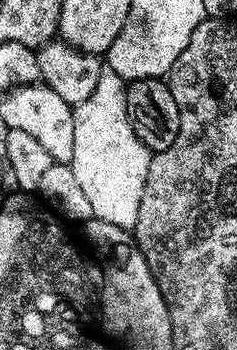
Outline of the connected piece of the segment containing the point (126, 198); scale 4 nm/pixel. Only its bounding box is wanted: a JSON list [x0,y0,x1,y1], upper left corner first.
[71,64,153,230]

